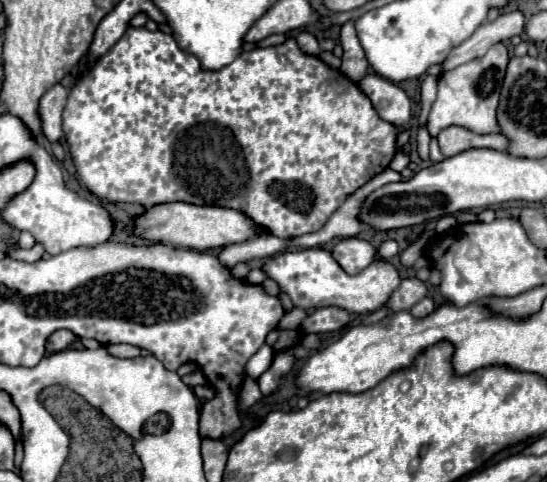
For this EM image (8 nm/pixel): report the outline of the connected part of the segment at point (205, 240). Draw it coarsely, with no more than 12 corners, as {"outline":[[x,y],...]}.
{"outline":[[155,204],[131,232],[191,250],[245,242],[259,228],[221,206]]}

